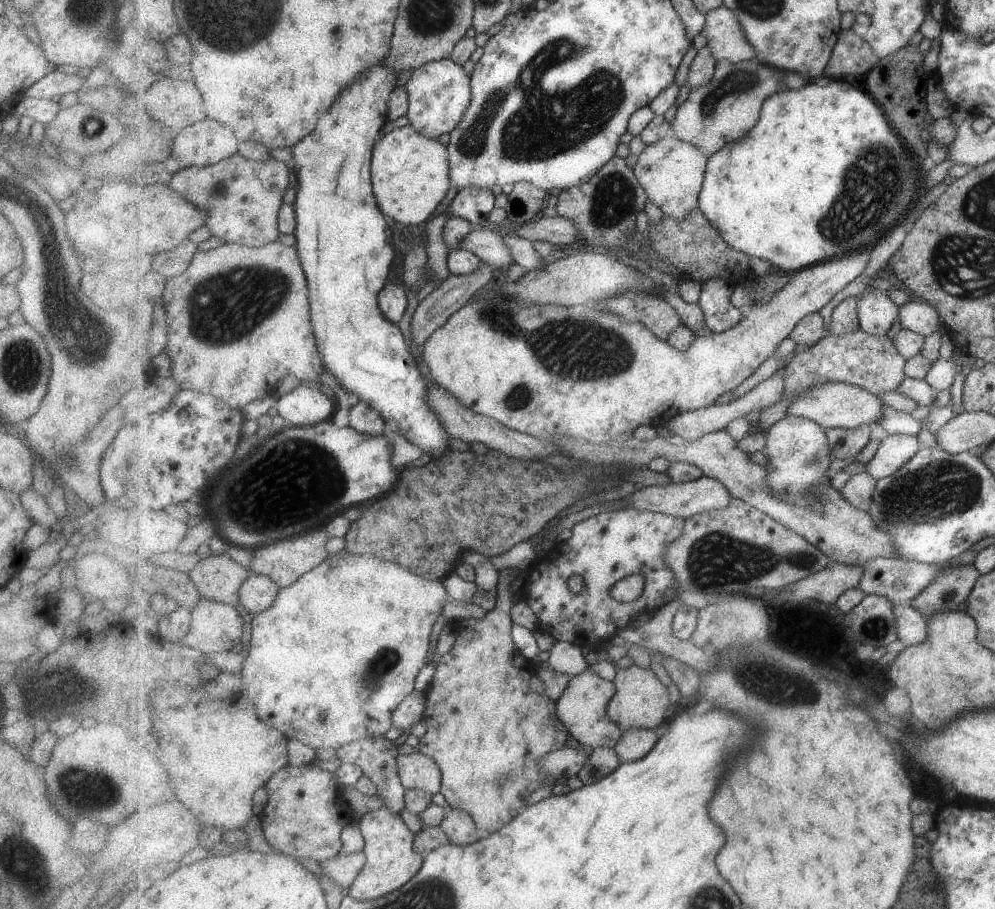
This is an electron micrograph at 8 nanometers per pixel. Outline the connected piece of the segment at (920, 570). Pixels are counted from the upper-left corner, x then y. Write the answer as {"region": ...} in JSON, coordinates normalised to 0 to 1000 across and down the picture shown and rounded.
{"region":[[[975,603],[968,606],[964,612],[958,613],[946,622],[935,622],[924,617],[911,617],[910,615],[890,615],[881,613],[880,615],[869,618],[867,623],[867,636],[863,640],[864,649],[870,655],[883,655],[892,658],[898,664],[914,664],[921,656],[924,656],[931,645],[944,631],[954,624],[963,620],[978,618],[978,609]]]}

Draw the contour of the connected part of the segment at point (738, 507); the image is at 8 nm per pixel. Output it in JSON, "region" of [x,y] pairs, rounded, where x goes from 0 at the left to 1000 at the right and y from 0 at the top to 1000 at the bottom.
{"region":[[[737,549],[731,559],[709,562],[688,574],[686,587],[671,598],[667,609],[686,650],[708,650],[723,658],[759,647],[782,648],[810,637],[835,618],[808,590],[747,550]]]}

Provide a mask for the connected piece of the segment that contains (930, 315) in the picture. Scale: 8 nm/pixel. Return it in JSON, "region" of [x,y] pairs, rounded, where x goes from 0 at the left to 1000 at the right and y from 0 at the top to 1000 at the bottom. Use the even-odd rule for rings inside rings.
{"region":[[[918,330],[905,337],[904,353],[907,360],[929,371],[944,363],[944,344],[938,336]]]}

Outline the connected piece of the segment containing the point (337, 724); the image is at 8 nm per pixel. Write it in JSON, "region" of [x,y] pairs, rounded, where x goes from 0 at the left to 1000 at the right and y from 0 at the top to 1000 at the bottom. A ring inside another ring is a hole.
{"region":[[[344,605],[331,614],[319,625],[305,633],[297,641],[283,647],[277,661],[271,670],[254,678],[252,684],[251,713],[243,737],[243,756],[241,768],[244,772],[252,772],[258,779],[259,788],[264,793],[282,802],[290,813],[296,812],[315,823],[343,823],[355,814],[365,814],[373,811],[387,812],[387,805],[395,799],[395,787],[398,779],[417,759],[417,746],[423,735],[432,728],[433,691],[437,689],[441,675],[445,673],[453,660],[451,650],[444,638],[434,639],[423,635],[405,622],[383,613],[368,609],[353,609]]]}

